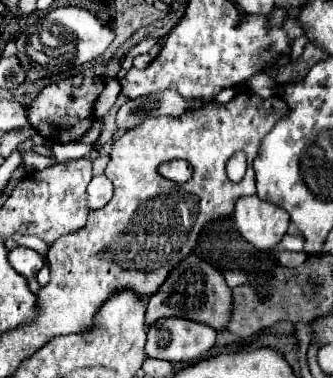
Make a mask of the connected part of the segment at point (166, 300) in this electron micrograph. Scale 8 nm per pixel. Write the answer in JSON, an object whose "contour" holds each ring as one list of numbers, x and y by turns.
{"contour":[[190,254,168,274,166,282,158,288,158,292,150,296,146,310,148,310,146,312,148,326,154,324,158,318,180,316,202,324,210,324,214,330,220,332,226,326,232,310,232,292,224,282,224,276,220,270,216,270,212,264,198,258,196,254]]}

